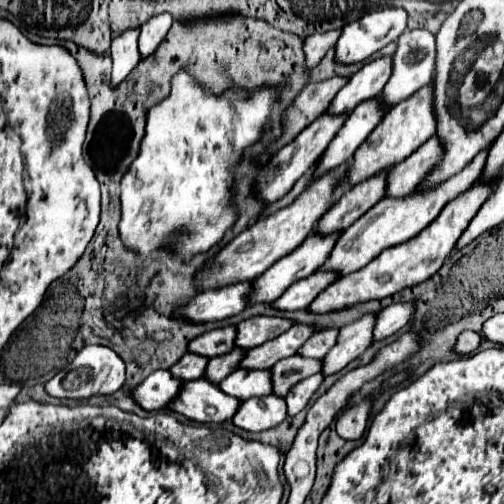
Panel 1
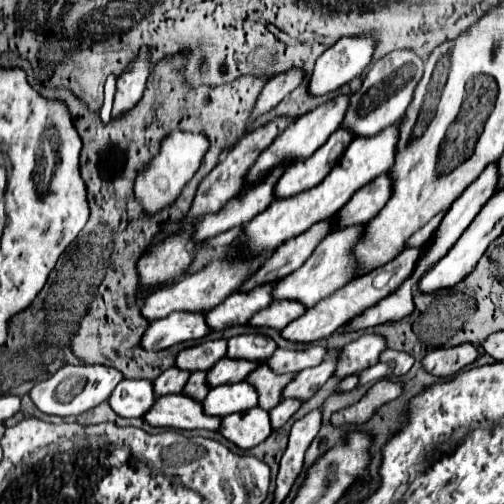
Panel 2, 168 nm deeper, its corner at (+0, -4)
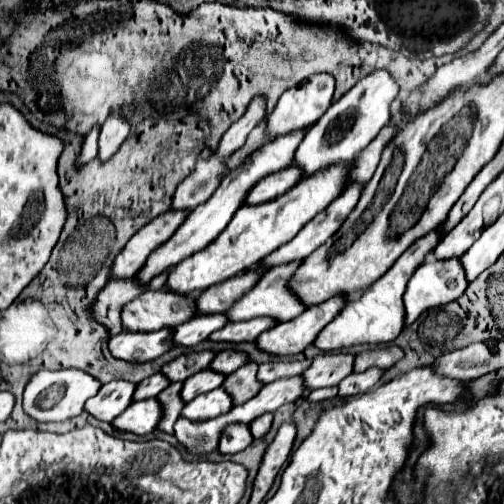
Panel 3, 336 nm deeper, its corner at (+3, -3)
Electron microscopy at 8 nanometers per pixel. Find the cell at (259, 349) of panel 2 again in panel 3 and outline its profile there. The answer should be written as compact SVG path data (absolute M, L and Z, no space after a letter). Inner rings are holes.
M221 351L213 357L213 361L209 363L209 369L215 373L223 373L229 375L233 371L237 371L243 363L247 363L247 357L243 353L237 351Z

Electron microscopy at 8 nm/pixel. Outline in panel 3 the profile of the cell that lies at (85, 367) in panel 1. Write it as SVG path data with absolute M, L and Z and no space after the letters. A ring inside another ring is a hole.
M61 369L61 371L39 371L35 373L27 387L23 397L23 411L41 423L47 421L65 421L71 417L77 417L83 411L85 401L99 391L101 383L95 381L91 375L75 369Z

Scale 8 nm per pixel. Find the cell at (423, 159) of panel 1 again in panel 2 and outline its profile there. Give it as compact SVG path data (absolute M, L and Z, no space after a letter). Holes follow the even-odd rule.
M382 174L380 178L374 178L374 182L366 184L350 202L338 212L338 228L368 222L386 206L390 200L390 194L394 190L394 180L390 180L390 174Z

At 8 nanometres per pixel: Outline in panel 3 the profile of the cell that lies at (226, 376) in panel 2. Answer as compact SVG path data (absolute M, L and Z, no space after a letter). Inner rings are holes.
M205 369L205 371L199 371L195 375L191 375L185 383L183 383L183 389L181 389L181 399L185 403L189 403L191 399L195 399L197 395L201 393L207 393L207 391L213 391L217 387L221 387L225 375L221 373L211 373L211 369Z

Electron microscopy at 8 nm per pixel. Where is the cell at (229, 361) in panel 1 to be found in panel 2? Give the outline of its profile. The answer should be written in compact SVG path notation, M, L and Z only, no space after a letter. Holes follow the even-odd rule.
M192 372L190 374L190 380L188 380L188 386L184 388L184 394L190 394L194 398L204 400L206 394L210 392L210 386L206 382L206 376L208 376L208 372Z

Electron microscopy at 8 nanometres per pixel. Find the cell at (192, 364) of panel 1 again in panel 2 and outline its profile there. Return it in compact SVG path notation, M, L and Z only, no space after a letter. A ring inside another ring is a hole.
M172 366L172 368L168 368L166 372L162 372L154 380L154 392L158 396L164 396L164 394L180 394L184 390L188 378L190 378L190 372Z

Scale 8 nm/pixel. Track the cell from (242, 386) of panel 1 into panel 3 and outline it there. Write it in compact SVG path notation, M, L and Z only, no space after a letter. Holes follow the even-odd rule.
M217 387L185 403L181 415L191 421L207 421L207 417L217 417L219 413L225 413L225 409L231 409L231 397L225 393L223 387Z

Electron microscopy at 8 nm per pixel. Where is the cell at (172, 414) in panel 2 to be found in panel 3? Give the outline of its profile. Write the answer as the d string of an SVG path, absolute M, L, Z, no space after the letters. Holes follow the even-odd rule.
M145 399L131 403L119 417L111 421L111 427L115 431L125 431L133 435L149 435L155 431L157 423L161 419L161 405L157 399Z

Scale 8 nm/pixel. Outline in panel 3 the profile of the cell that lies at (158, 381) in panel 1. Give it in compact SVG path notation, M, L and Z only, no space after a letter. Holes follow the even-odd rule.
M109 381L101 385L99 393L85 401L85 411L99 421L113 421L127 405L131 405L131 393L135 385L129 381Z

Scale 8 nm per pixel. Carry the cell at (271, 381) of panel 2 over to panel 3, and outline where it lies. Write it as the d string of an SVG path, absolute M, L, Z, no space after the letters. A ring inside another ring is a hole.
M247 363L247 365L239 367L235 373L227 375L227 379L223 381L223 389L229 393L233 405L249 401L251 397L255 397L255 393L259 393L259 389L263 385L259 385L255 375L257 375L255 363Z

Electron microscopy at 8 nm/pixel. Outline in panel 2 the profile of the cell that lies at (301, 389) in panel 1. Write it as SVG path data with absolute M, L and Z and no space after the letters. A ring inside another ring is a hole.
M284 398L276 408L272 408L270 420L272 420L274 430L282 428L282 426L288 422L288 418L290 418L300 406L302 406L302 400L298 400L298 398Z

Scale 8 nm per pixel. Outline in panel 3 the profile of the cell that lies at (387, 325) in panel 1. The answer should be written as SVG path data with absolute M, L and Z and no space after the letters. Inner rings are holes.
M325 353L313 359L313 363L301 373L305 389L313 391L319 387L339 385L353 371L355 357L349 353Z

